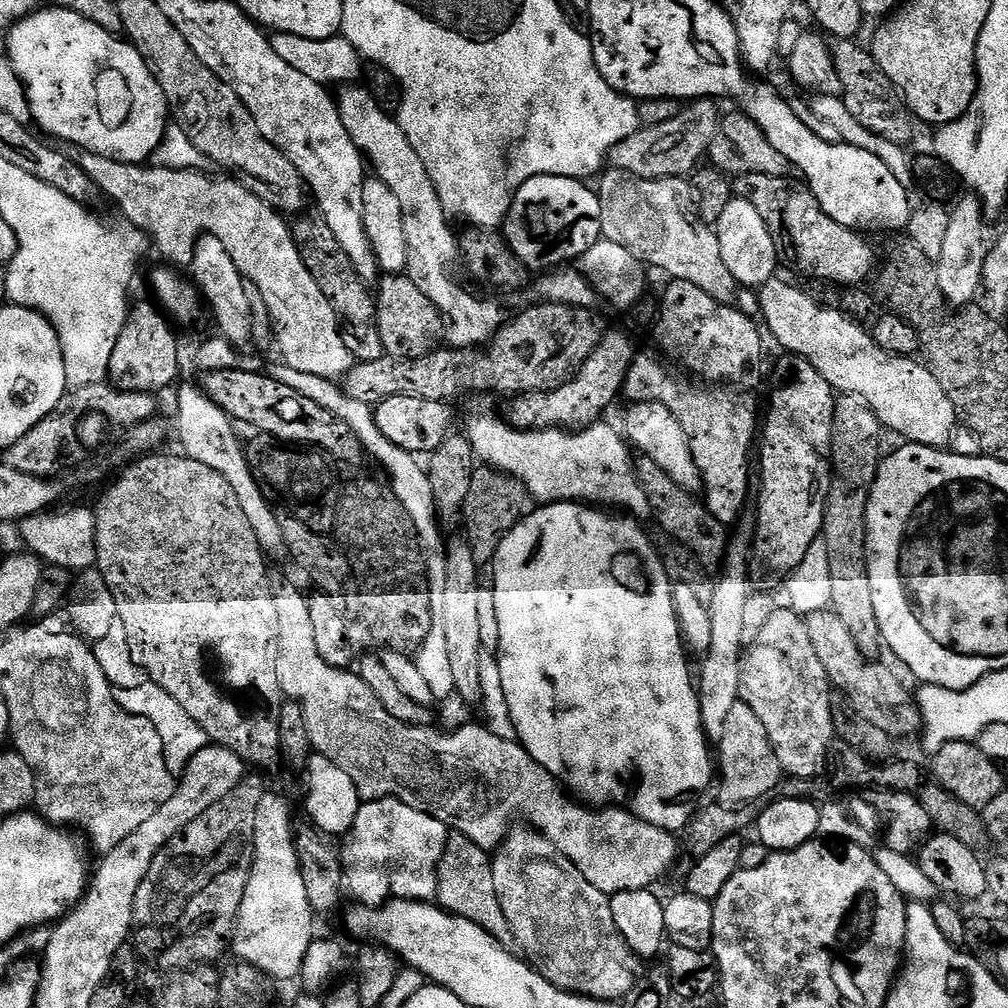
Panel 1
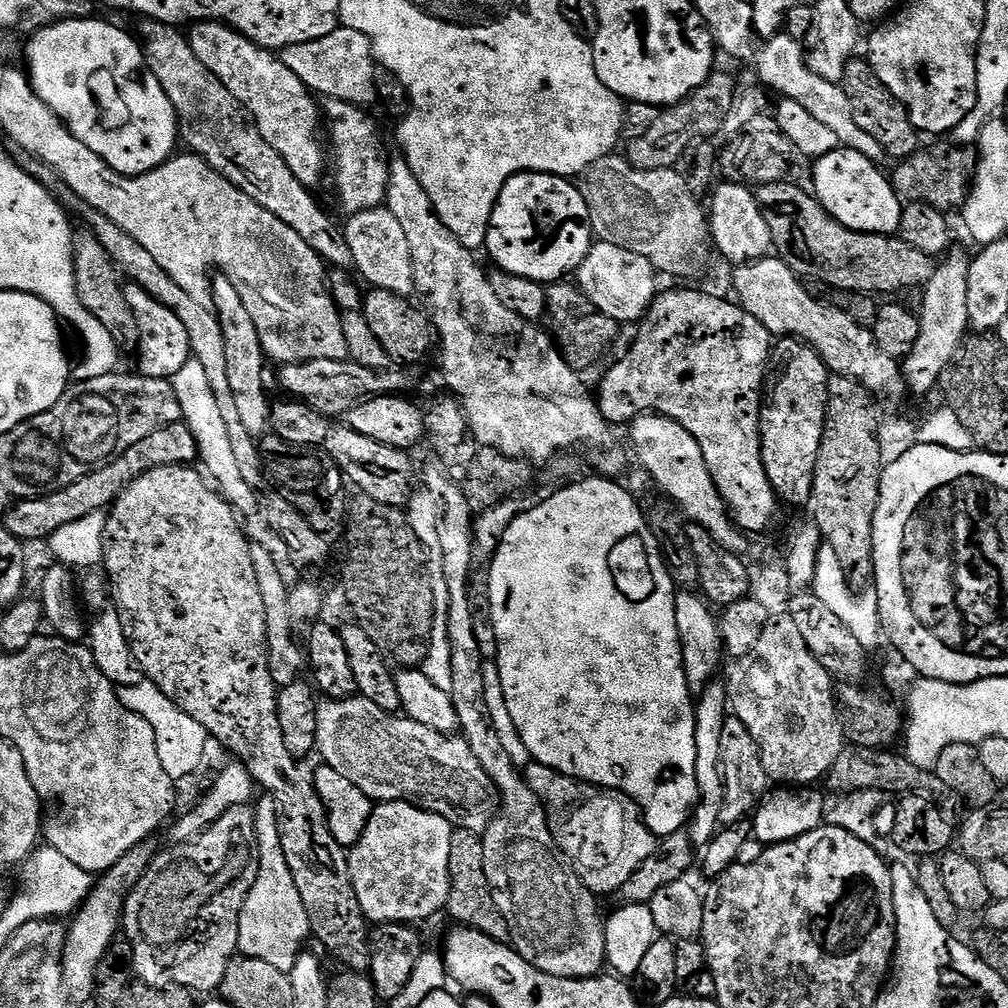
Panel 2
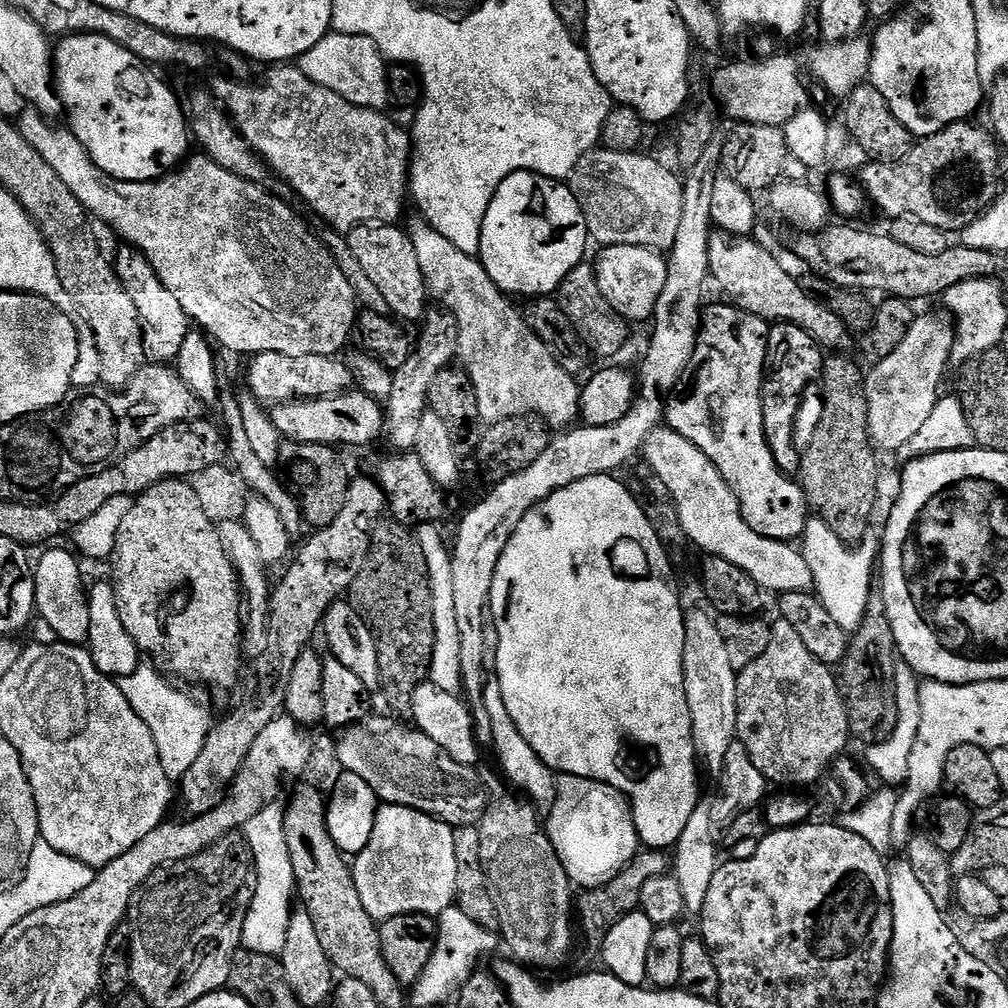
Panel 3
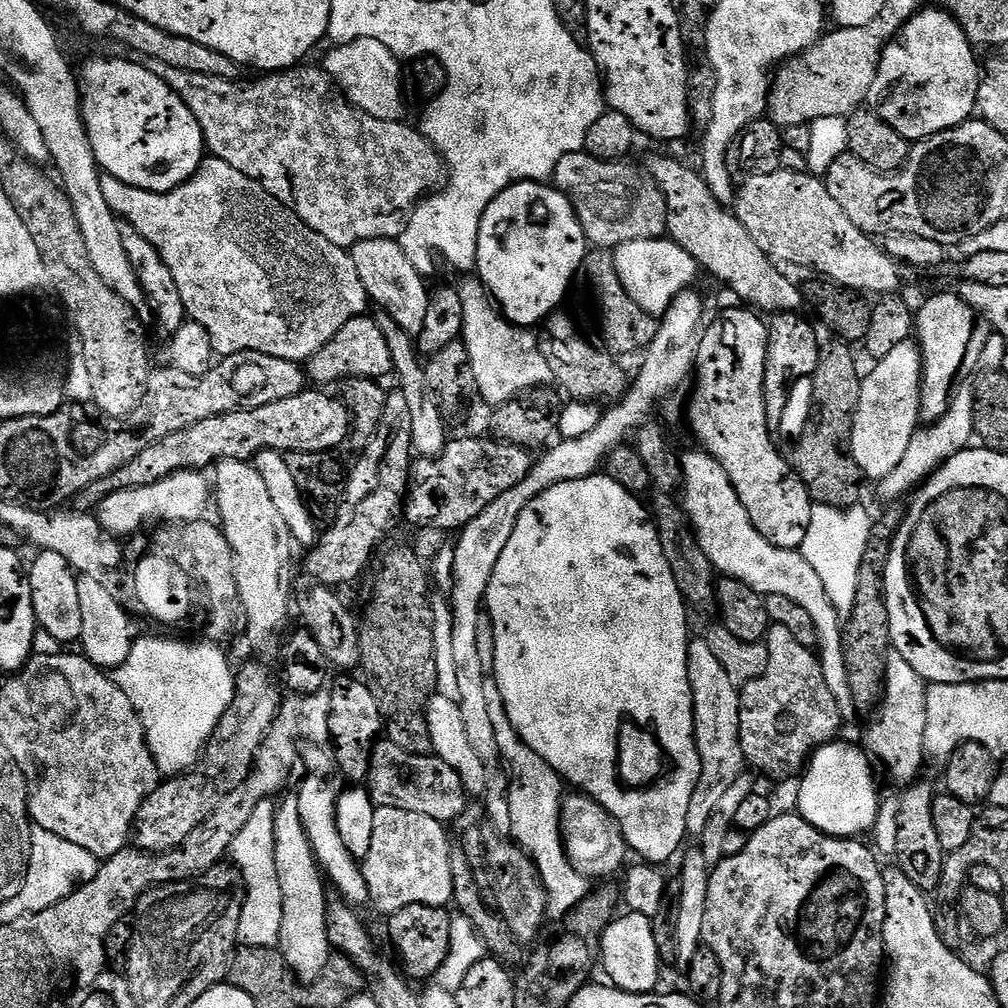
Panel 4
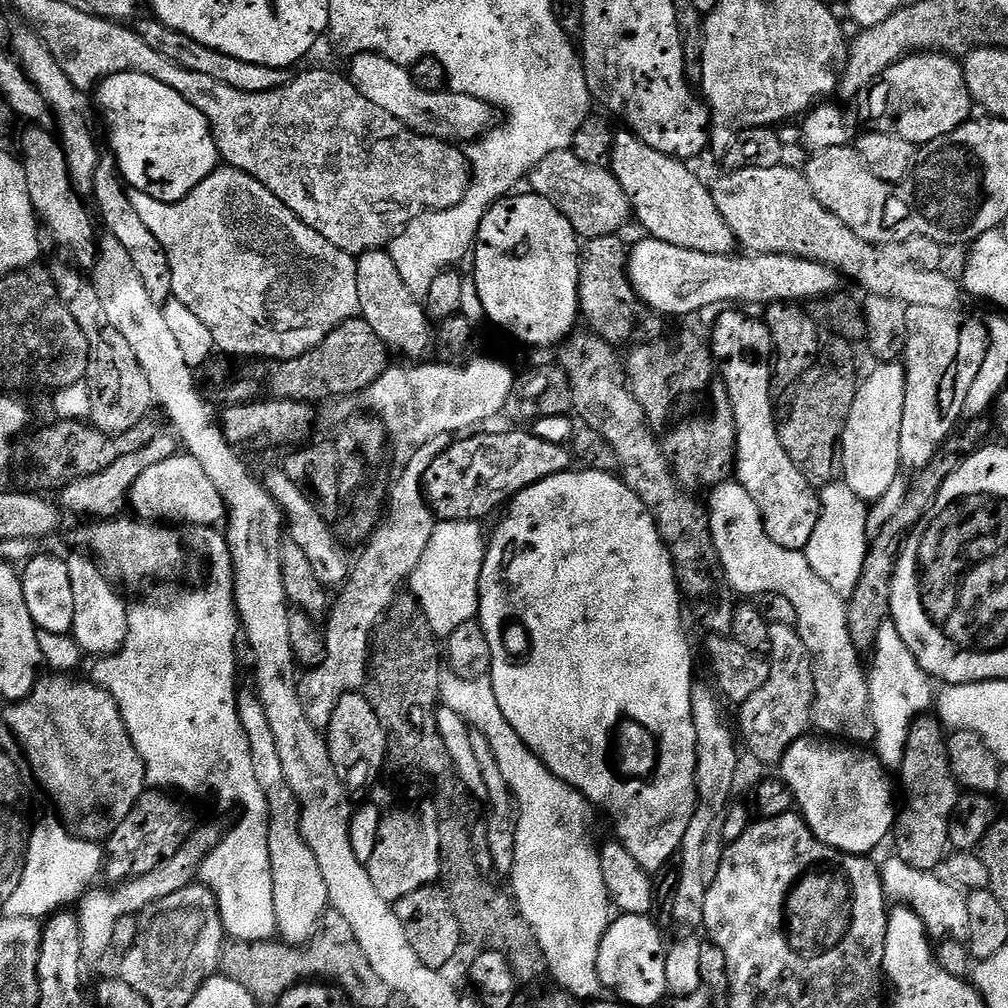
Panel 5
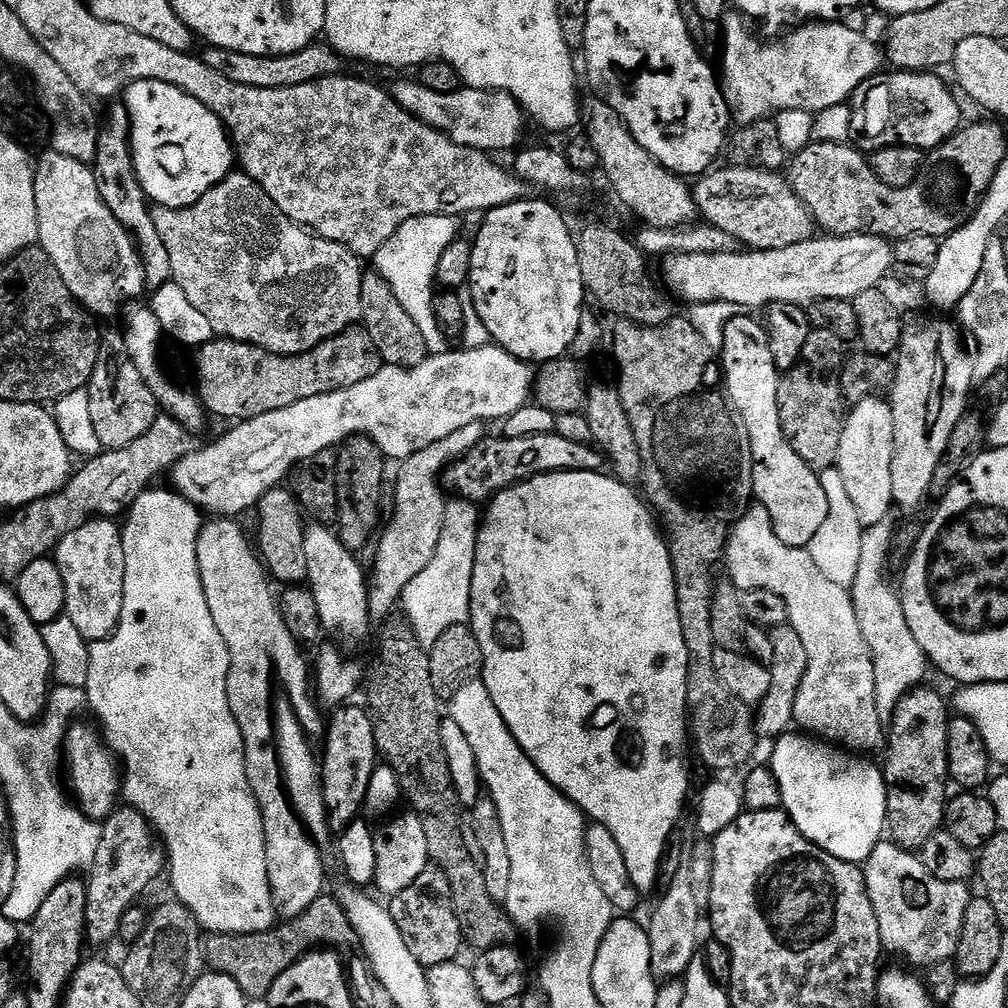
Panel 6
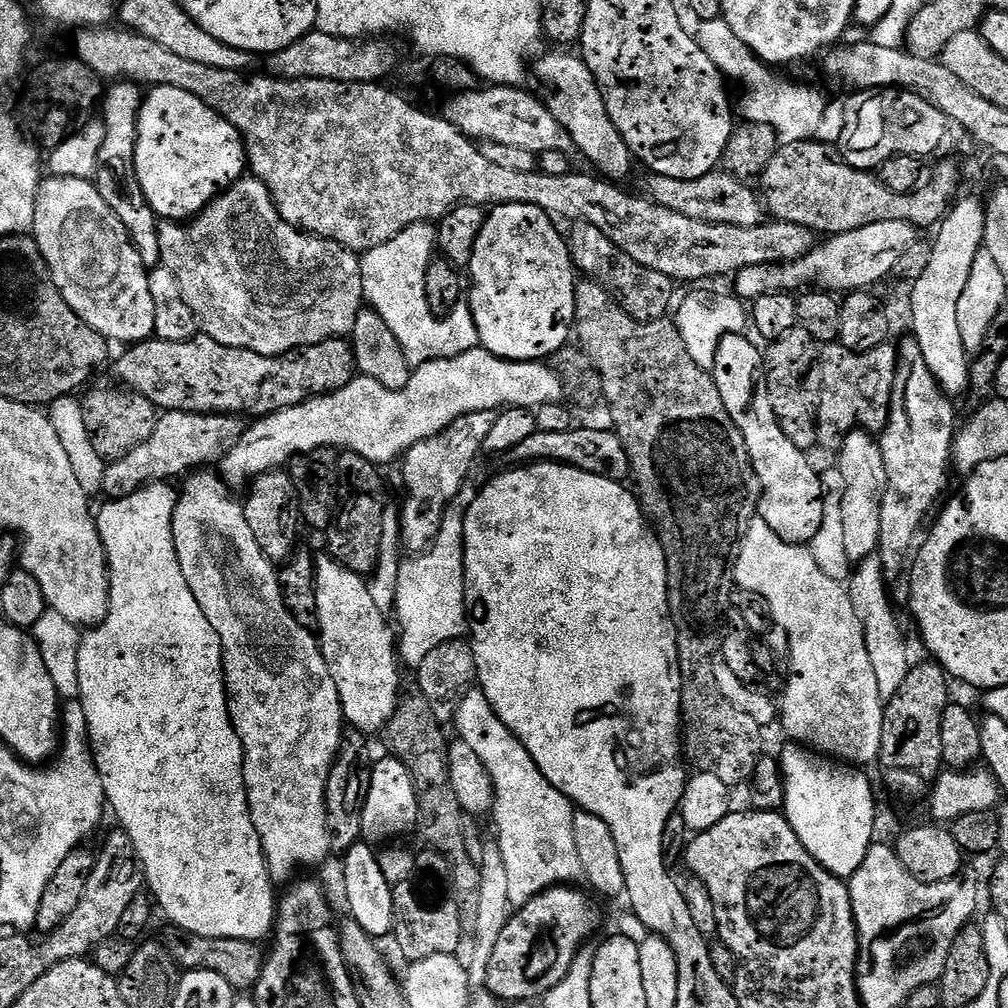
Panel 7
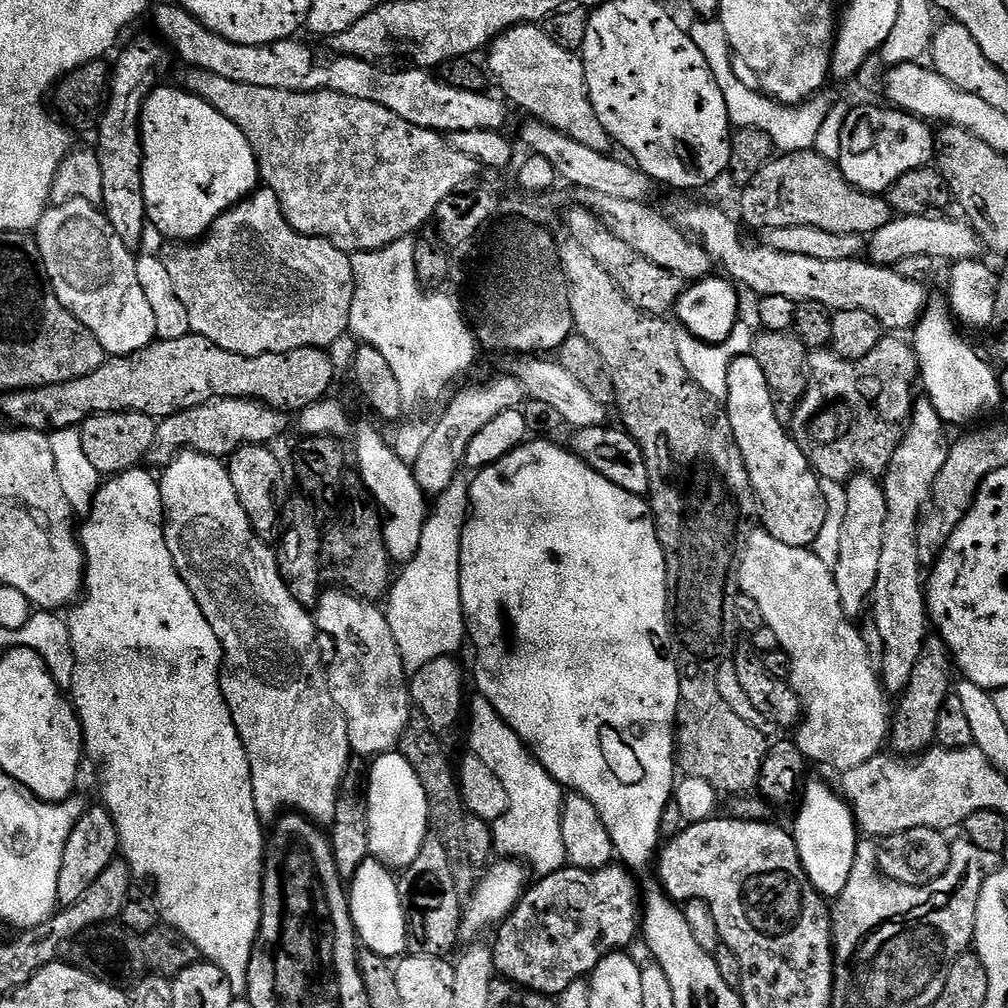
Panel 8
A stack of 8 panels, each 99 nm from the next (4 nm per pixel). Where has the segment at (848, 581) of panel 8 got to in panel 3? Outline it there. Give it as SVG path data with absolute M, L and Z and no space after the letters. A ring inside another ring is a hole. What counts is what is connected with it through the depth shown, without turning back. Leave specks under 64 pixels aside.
M936 312L930 313L929 316L917 315L916 321L910 326L910 334L902 338L902 343L893 352L879 357L875 361L877 364L873 366L872 372L870 368L867 373L864 389L868 403L868 437L881 453L884 451L896 454L900 446L905 446L906 442L910 441L910 438L925 425L925 421L934 411L936 401L942 396L940 383L944 380L944 371L950 368L952 347L956 341L955 323L951 315L943 315L939 316Z

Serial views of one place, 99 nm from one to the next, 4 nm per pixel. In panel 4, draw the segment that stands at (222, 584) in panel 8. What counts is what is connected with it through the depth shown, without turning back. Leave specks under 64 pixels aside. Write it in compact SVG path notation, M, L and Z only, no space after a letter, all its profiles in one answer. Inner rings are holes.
M287 796L279 801L274 818L274 860L278 866L278 886L282 886L282 930L278 951L284 955L300 983L312 984L324 973L329 958L334 955L333 946L328 941L330 895L324 890L326 882L322 870L302 826L296 796Z

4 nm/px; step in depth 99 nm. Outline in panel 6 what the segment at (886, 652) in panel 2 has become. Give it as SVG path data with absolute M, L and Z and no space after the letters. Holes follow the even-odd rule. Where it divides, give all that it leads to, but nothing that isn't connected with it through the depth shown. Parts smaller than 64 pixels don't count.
M833 466L819 471L819 481L822 484L822 490L826 494L828 514L826 520L820 524L818 532L808 544L806 549L808 556L818 567L818 572L822 574L828 582L833 582L836 586L850 589L856 578L858 571L858 561L860 559L860 544L863 524L854 510L854 504L843 485L842 476Z

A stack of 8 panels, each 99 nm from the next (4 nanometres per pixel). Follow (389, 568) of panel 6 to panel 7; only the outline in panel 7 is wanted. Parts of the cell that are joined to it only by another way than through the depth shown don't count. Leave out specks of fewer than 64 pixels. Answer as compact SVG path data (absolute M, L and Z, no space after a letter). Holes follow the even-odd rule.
M496 412L466 414L450 426L446 426L446 430L434 434L434 438L426 438L418 442L403 457L402 488L404 492L408 491L408 497L403 498L400 509L401 538L403 547L407 551L409 548L409 553L426 552L435 542L448 504L469 479L468 471L471 470L476 455L481 455L486 434L490 434L496 417Z

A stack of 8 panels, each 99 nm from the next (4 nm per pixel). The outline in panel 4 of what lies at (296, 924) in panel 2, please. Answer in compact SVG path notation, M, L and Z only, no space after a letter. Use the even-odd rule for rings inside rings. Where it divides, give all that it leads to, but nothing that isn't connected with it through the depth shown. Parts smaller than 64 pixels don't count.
M265 802L254 810L242 834L234 838L230 860L244 877L244 905L239 939L250 948L276 948L282 930L282 886L278 886L278 866L274 860L274 818L277 805Z

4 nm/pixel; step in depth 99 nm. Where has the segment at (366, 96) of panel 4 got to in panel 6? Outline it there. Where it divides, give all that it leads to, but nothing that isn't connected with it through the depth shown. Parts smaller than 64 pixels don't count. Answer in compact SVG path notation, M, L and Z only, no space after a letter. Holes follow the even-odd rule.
M408 78L398 81L393 88L390 88L390 95L414 119L421 120L434 131L441 132L446 138L458 142L458 146L497 154L496 152L504 152L507 148L515 149L524 136L524 124L526 125L524 110L508 92L491 92L462 86L457 92L434 94L434 90L426 90L426 86Z

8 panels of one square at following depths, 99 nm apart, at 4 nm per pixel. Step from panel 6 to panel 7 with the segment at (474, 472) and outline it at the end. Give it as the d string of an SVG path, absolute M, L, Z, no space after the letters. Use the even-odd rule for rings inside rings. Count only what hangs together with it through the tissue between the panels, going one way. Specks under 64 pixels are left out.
M552 428L549 432L537 430L530 434L530 438L525 438L523 442L518 442L518 446L512 448L511 463L516 466L533 462L569 464L571 468L586 470L590 474L621 482L627 481L632 471L632 463L626 454L626 446L622 446L615 431L605 428Z

